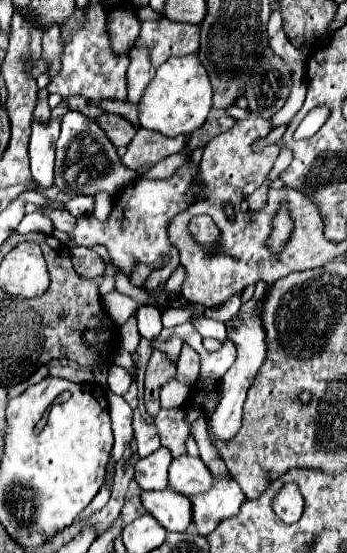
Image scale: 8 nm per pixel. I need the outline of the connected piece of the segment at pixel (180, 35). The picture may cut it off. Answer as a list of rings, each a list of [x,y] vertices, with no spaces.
[[[166,17],[160,21],[144,21],[140,29],[138,47],[150,49],[154,67],[166,63],[172,55],[190,55],[200,49],[200,25],[176,23]]]

